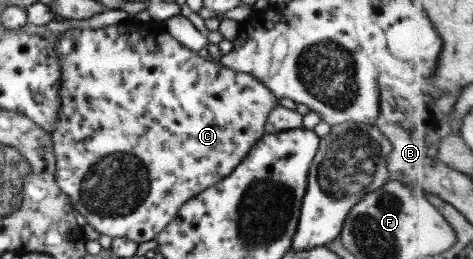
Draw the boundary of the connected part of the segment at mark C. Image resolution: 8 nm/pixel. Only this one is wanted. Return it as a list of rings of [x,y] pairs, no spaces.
[[[133,16],[132,18],[120,21],[119,24],[112,24],[98,29],[67,29],[56,35],[56,44],[52,47],[54,47],[56,55],[58,55],[58,71],[60,71],[60,80],[58,80],[58,87],[60,87],[58,95],[58,114],[56,114],[56,122],[53,126],[53,130],[49,134],[53,143],[53,152],[55,155],[54,183],[56,183],[56,186],[64,195],[67,195],[67,197],[70,198],[73,209],[84,217],[86,224],[91,225],[98,233],[108,235],[108,237],[111,238],[126,238],[137,243],[154,239],[154,236],[168,222],[174,219],[177,214],[177,207],[180,207],[187,199],[198,195],[198,192],[205,190],[206,187],[220,182],[220,179],[224,179],[226,175],[229,175],[234,170],[234,167],[237,167],[241,162],[241,159],[246,157],[246,154],[251,150],[254,143],[262,137],[262,134],[264,134],[264,122],[266,117],[270,114],[272,109],[275,109],[278,106],[277,100],[274,98],[274,95],[270,93],[270,90],[266,89],[266,86],[262,85],[262,83],[258,82],[254,77],[249,74],[232,71],[229,68],[220,65],[219,62],[213,63],[212,61],[205,61],[205,59],[198,56],[196,51],[187,49],[181,44],[178,44],[178,41],[171,39],[168,33],[163,32],[156,34],[150,29],[150,22],[140,22],[133,18]]]

